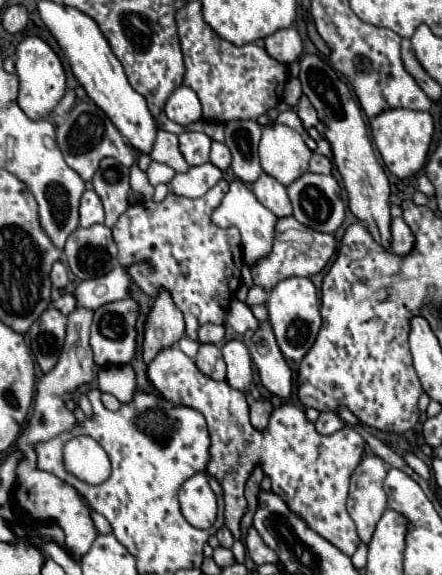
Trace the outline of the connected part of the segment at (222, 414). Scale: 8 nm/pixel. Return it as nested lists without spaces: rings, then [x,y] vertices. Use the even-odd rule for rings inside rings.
[[[169,346],[169,348],[161,348],[159,354],[147,364],[147,380],[149,384],[171,404],[175,406],[189,406],[199,410],[205,420],[207,420],[207,430],[211,436],[211,446],[209,446],[209,462],[205,468],[207,476],[213,476],[221,488],[223,488],[223,498],[225,498],[225,526],[231,530],[231,534],[235,538],[239,538],[239,520],[247,508],[243,490],[245,490],[245,482],[251,476],[255,464],[263,466],[263,472],[271,478],[273,486],[271,490],[275,494],[279,494],[287,506],[301,518],[307,520],[307,524],[321,534],[325,540],[329,540],[333,546],[337,546],[341,552],[345,552],[347,556],[353,556],[357,546],[359,546],[359,536],[355,530],[355,524],[351,520],[351,516],[347,514],[345,508],[345,500],[347,500],[347,490],[349,490],[349,478],[353,474],[353,470],[361,464],[363,460],[363,438],[351,428],[345,426],[339,432],[331,434],[331,436],[323,436],[317,434],[313,422],[309,422],[305,418],[303,408],[295,406],[295,404],[281,404],[279,408],[275,408],[271,412],[269,418],[269,426],[265,432],[259,432],[251,426],[249,422],[249,406],[245,396],[239,390],[233,390],[227,382],[215,382],[209,376],[201,374],[195,366],[195,362],[185,356],[177,346]]]

